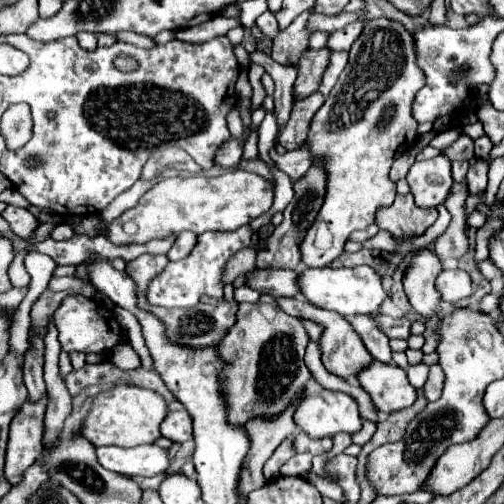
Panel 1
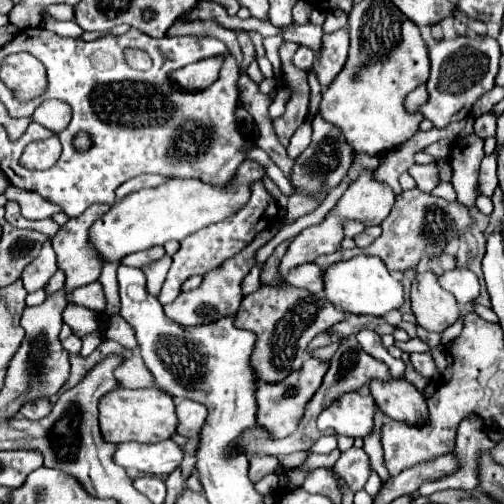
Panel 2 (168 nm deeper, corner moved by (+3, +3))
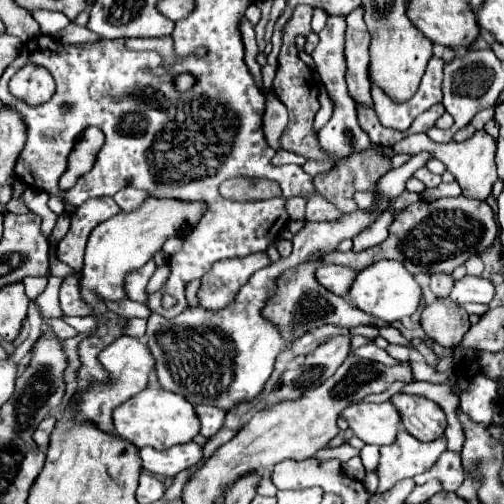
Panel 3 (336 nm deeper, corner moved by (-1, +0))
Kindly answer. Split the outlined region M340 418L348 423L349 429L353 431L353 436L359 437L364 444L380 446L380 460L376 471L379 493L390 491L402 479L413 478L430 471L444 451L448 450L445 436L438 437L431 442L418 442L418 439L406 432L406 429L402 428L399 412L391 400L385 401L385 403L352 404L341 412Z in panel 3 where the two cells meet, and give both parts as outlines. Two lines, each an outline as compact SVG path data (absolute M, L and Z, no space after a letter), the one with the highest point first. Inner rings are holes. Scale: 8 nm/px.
M391 400L385 403L355 403L341 412L340 418L348 423L353 436L364 444L390 445L395 442L402 422Z
M400 428L395 442L380 446L377 491L390 491L398 481L430 471L447 450L445 436L431 442L418 442L405 428Z

